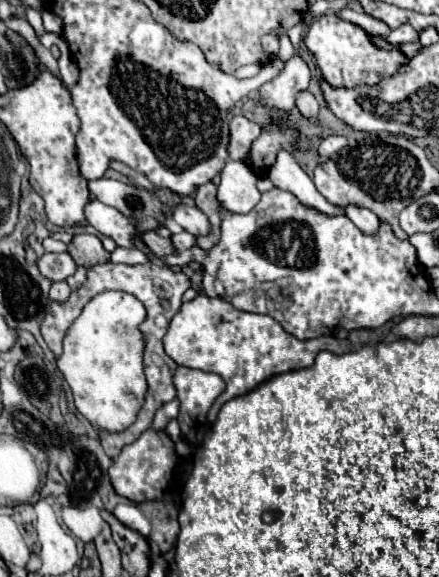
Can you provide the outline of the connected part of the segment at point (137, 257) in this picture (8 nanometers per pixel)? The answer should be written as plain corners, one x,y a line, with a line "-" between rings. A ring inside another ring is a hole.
116,248
112,252
112,262
114,264
126,264
126,266
140,266
140,264
146,264
150,258
144,250
140,248

